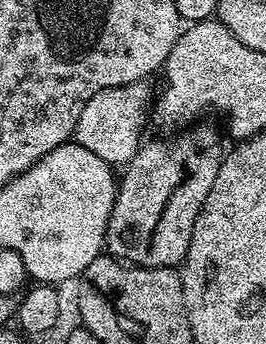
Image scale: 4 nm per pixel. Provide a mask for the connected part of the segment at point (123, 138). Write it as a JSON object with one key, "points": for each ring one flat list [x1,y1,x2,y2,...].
{"points":[[148,82,119,85,111,89,102,89,83,105,83,113,79,113,77,127,73,131,73,139,83,149,91,149,95,157,103,157,110,165,126,165,143,143,141,130,145,127,145,119,150,118,151,104,155,95,149,92]]}

